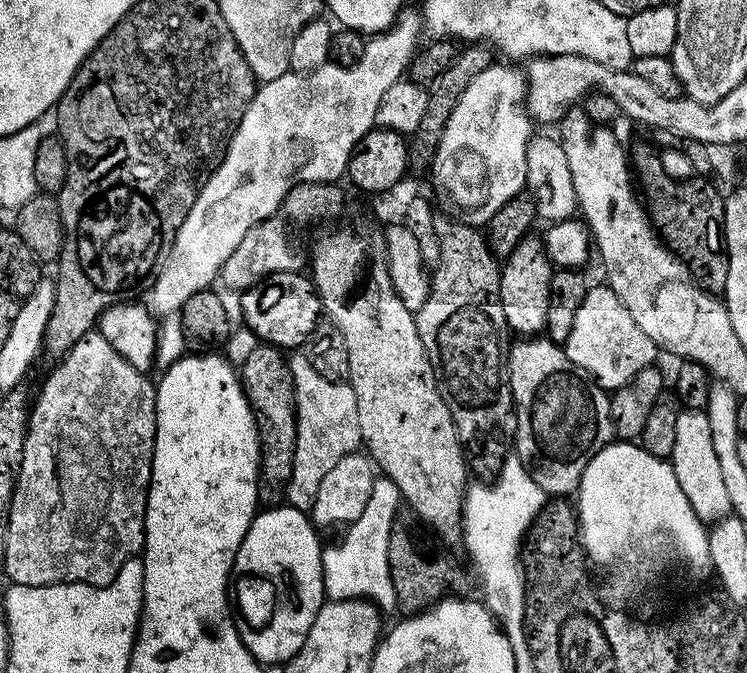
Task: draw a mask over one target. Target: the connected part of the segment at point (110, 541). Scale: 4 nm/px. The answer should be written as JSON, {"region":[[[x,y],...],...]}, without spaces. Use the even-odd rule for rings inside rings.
{"region":[[[89,330],[84,333],[84,337],[80,339],[71,350],[65,354],[64,359],[55,365],[56,368],[49,376],[48,381],[44,384],[44,389],[40,392],[40,397],[35,397],[31,413],[28,418],[28,433],[26,434],[26,446],[22,454],[22,466],[20,473],[16,479],[16,489],[14,490],[14,498],[10,506],[10,518],[8,519],[8,533],[6,534],[6,558],[2,561],[2,568],[9,576],[12,584],[21,584],[22,586],[50,586],[51,584],[89,584],[95,588],[104,588],[108,584],[116,581],[117,574],[122,570],[122,566],[126,566],[128,560],[137,559],[144,551],[144,515],[146,514],[146,506],[148,505],[148,487],[152,485],[152,455],[154,454],[154,438],[156,437],[156,384],[148,381],[149,377],[145,373],[140,372],[134,365],[127,360],[122,354],[118,354],[118,350],[114,350],[114,346],[110,346],[110,342],[106,342],[106,338],[101,336],[99,331]]]}

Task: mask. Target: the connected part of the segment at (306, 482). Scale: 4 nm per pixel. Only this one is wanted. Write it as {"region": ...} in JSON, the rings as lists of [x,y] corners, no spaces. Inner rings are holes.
{"region":[[[296,355],[288,361],[296,391],[296,444],[294,466],[285,497],[289,507],[308,512],[327,471],[346,454],[357,451],[363,440],[358,426],[358,398],[351,383],[324,378],[314,368],[308,355]]]}

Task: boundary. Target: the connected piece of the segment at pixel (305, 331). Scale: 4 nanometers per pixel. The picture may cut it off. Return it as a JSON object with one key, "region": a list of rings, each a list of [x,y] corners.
{"region":[[[303,271],[274,272],[259,284],[239,293],[243,323],[265,344],[275,344],[285,350],[307,345],[316,323],[322,317],[320,295],[316,286]]]}

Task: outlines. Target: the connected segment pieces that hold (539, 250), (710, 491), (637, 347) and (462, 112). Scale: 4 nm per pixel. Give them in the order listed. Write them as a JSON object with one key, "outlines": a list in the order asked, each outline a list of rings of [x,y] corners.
{"outlines":[[[[536,234],[529,236],[520,243],[503,261],[500,269],[500,301],[502,302],[502,314],[506,314],[506,322],[513,333],[524,338],[532,338],[543,333],[546,329],[546,314],[550,306],[550,294],[552,293],[552,278],[554,265],[548,257],[548,250],[544,241]]],[[[704,410],[681,411],[670,463],[678,478],[678,486],[682,486],[682,494],[686,494],[686,498],[699,520],[712,522],[717,518],[729,515],[730,499],[726,494],[721,467],[718,466],[718,455],[714,452],[710,422]]],[[[607,286],[589,287],[582,306],[578,306],[578,318],[574,318],[574,330],[570,330],[570,338],[562,347],[571,363],[578,365],[581,372],[591,376],[605,390],[615,390],[630,382],[630,378],[634,378],[638,370],[649,367],[655,361],[652,359],[655,358],[656,352],[658,353],[658,345],[648,337],[646,330],[642,330],[642,326],[638,326],[638,322],[634,322],[630,310],[626,310],[618,294],[614,294],[614,290]]],[[[496,62],[491,68],[479,72],[474,82],[466,86],[466,94],[458,98],[458,106],[454,106],[450,122],[446,122],[446,130],[438,142],[430,165],[439,211],[453,216],[453,221],[469,226],[487,226],[490,218],[494,218],[494,214],[498,214],[498,210],[502,210],[510,198],[525,191],[528,182],[526,152],[534,135],[534,121],[525,107],[525,95],[525,73],[520,68],[507,68]]]]}

